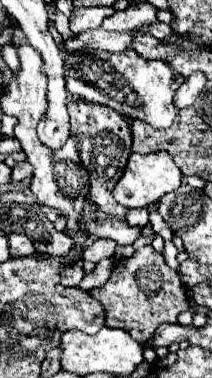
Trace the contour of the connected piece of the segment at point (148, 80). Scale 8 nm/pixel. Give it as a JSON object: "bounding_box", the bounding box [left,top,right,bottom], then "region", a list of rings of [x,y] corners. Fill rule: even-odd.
{"bounding_box":[65,47,183,129],"region":[[[131,47],[123,53],[109,51],[93,51],[93,49],[77,49],[71,51],[65,59],[65,83],[67,91],[87,99],[91,103],[107,105],[131,119],[141,119],[155,129],[165,129],[177,117],[177,107],[173,107],[171,99],[181,85],[183,75],[177,75],[167,63],[141,59]],[[97,61],[97,69],[109,71],[109,75],[93,75],[93,63]]]}

